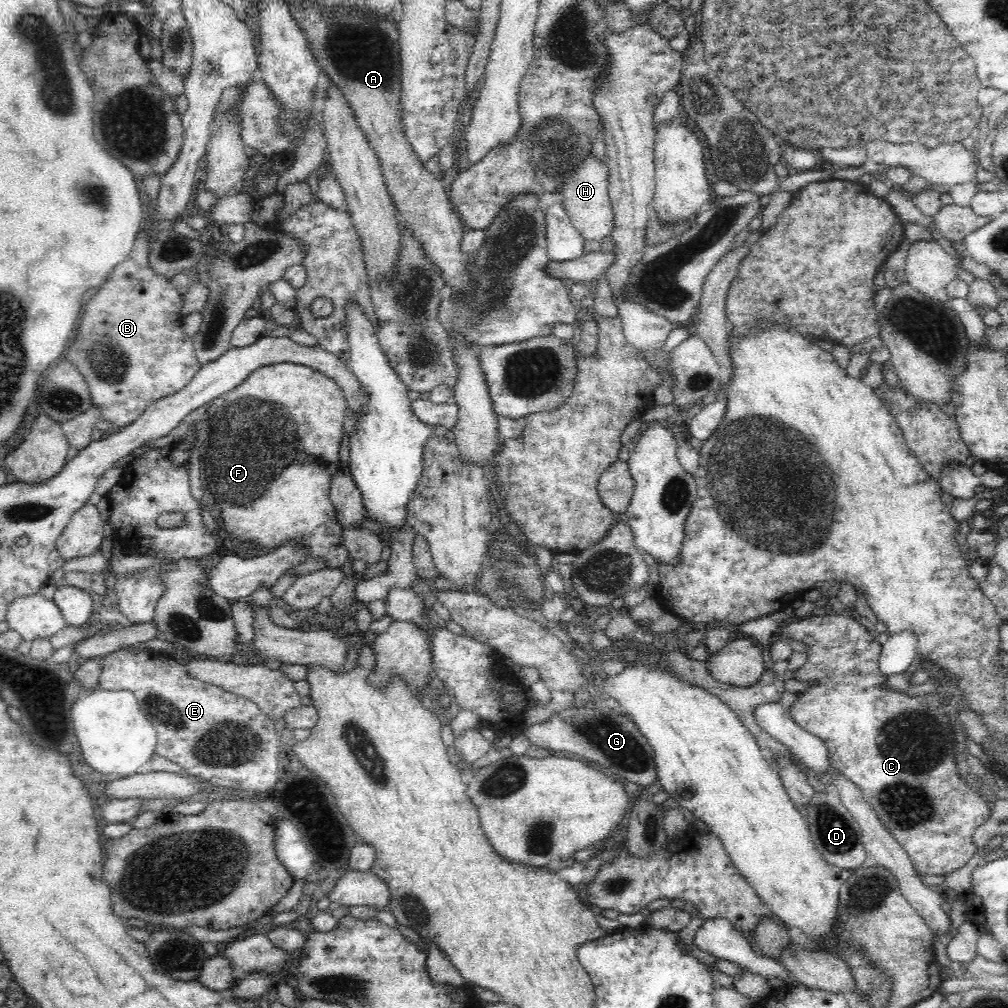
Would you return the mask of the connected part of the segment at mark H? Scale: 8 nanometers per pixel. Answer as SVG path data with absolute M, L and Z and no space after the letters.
M594 155L584 158L576 170L569 172L560 186L565 212L585 241L600 241L613 231L613 208L609 199L609 168Z

